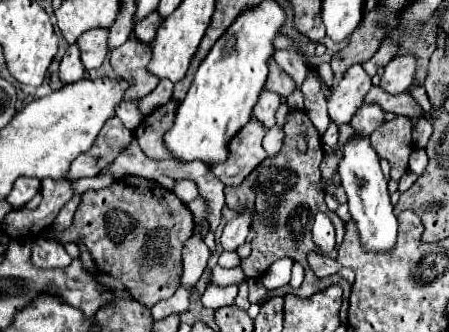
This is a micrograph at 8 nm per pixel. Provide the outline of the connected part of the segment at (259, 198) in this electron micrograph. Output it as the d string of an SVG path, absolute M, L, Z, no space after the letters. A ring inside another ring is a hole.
M290 111L288 119L284 123L284 145L282 145L280 153L274 157L266 157L264 163L260 163L260 167L256 167L252 171L252 175L248 175L248 179L244 179L244 183L240 183L236 187L224 187L226 207L230 207L230 209L252 207L252 211L258 211L258 215L264 215L264 217L276 213L272 229L266 229L262 223L254 225L256 237L252 239L252 253L240 261L240 267L246 277L260 277L276 259L290 257L290 259L298 261L306 271L304 283L300 287L300 297L310 297L316 291L320 291L332 283L342 283L340 275L318 279L306 261L306 255L316 249L316 245L312 243L310 229L312 229L312 219L318 211L328 213L334 223L336 237L344 237L344 223L324 203L320 163L322 163L322 143L320 143L318 131L314 129L314 125L310 123L310 119L304 111ZM300 133L306 133L306 141L308 141L308 151L304 155L300 155L296 151L296 137Z

